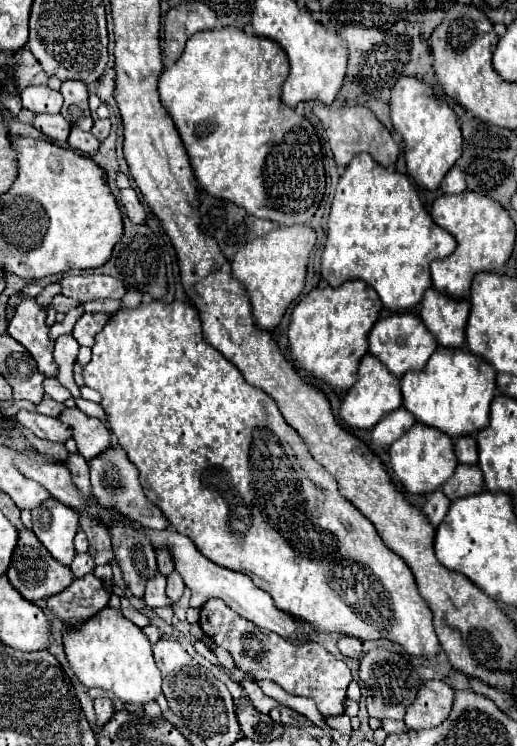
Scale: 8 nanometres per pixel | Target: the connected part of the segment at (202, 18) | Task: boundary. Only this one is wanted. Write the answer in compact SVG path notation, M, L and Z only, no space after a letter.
M180 4L170 8L164 22L162 50L166 58L178 58L186 46L186 40L196 32L212 30L216 26L214 10L204 4Z

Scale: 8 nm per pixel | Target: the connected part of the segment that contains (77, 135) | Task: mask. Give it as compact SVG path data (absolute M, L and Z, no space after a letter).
M74 126L70 132L70 138L68 138L68 146L72 150L78 150L84 156L92 156L98 152L100 142L90 132L82 132L78 126Z

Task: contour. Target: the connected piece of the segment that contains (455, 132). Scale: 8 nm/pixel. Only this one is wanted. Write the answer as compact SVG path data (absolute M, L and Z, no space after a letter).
M402 78L392 88L390 100L390 116L394 130L404 140L404 158L408 176L422 188L436 192L446 172L456 164L462 156L462 134L458 128L458 120L454 110L438 100L432 92L432 86L420 82L416 78Z

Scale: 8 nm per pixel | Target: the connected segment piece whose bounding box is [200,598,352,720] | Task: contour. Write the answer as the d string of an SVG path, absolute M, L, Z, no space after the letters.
M214 598L200 610L200 628L216 642L216 646L226 648L232 654L236 668L250 674L254 682L272 680L292 696L312 698L326 720L344 714L346 688L352 682L352 674L346 662L330 654L324 646L316 642L290 642L286 638L278 638L278 634L258 628L250 620L238 616L222 600Z

